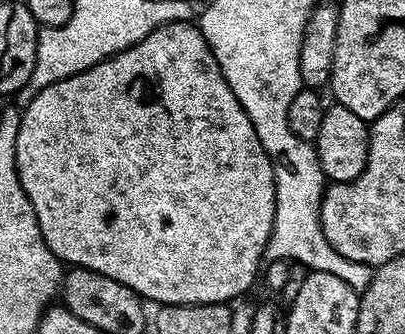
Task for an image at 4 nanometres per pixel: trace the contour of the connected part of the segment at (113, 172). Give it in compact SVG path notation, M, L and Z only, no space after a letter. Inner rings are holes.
M166 21L147 36L143 36L143 40L139 40L131 48L120 50L118 54L113 54L111 57L103 59L99 64L95 64L75 76L64 78L47 88L43 88L43 92L39 92L28 102L21 115L19 136L17 137L17 175L21 181L23 192L27 192L27 196L31 200L31 208L35 208L35 216L39 220L43 240L47 240L47 248L51 248L51 252L56 258L60 258L62 263L68 264L70 267L94 270L111 280L119 280L119 284L131 288L135 293L141 295L142 299L148 300L150 303L153 301L157 302L156 304L167 306L194 306L195 304L211 304L212 302L229 304L232 303L232 298L237 298L240 294L247 293L252 288L253 281L256 278L258 281L259 271L262 269L263 259L265 258L265 246L269 242L269 237L273 231L273 221L275 220L275 204L277 201L275 200L273 161L267 156L263 144L259 144L259 136L255 136L255 128L251 124L247 112L239 104L235 92L231 92L231 84L227 84L227 80L215 60L213 51L209 49L207 40L201 35L201 31L196 25L188 26L185 22Z

